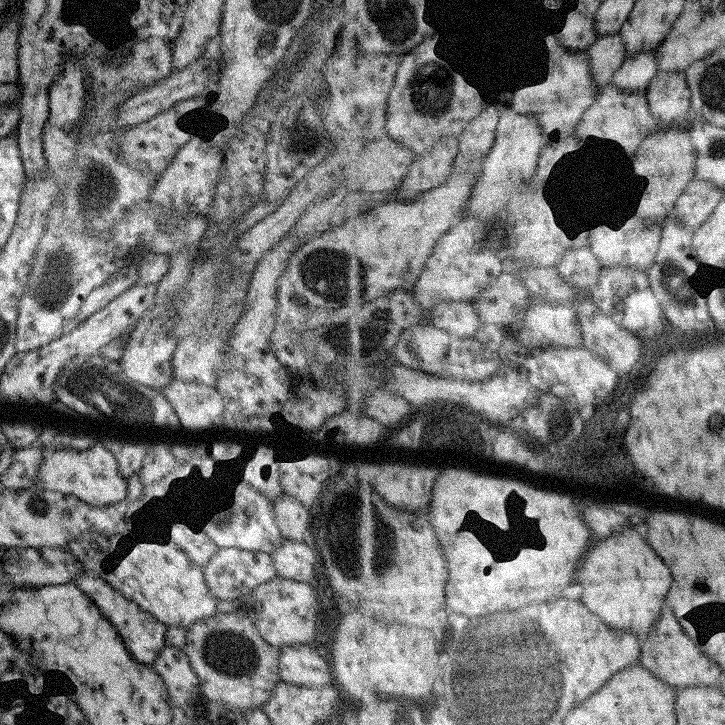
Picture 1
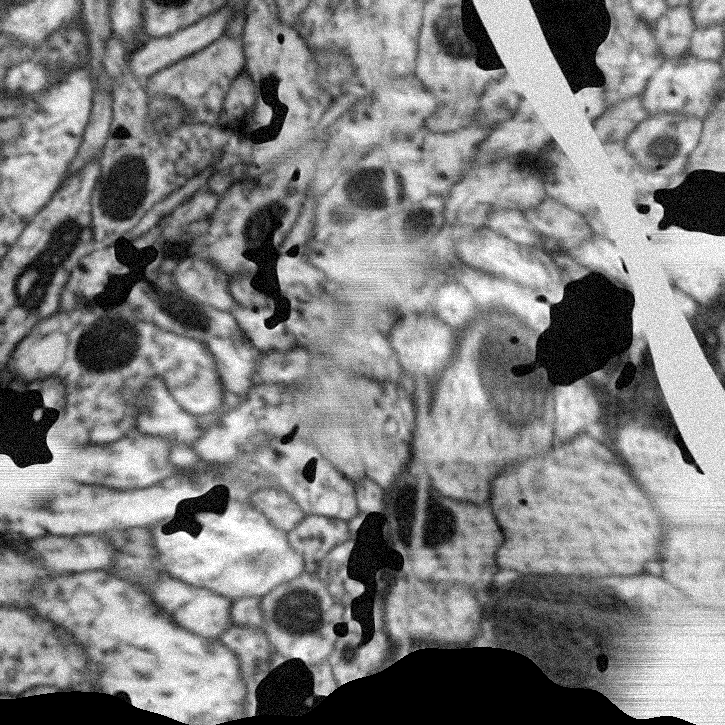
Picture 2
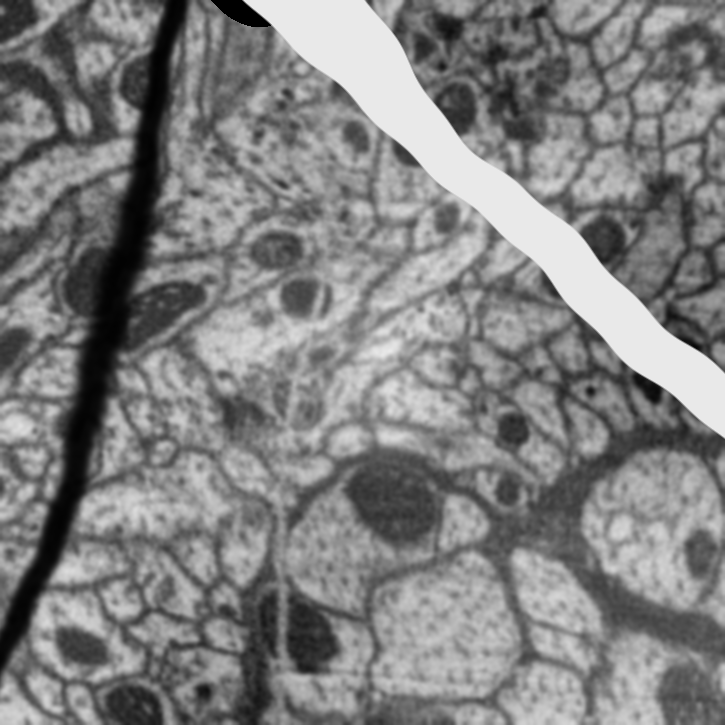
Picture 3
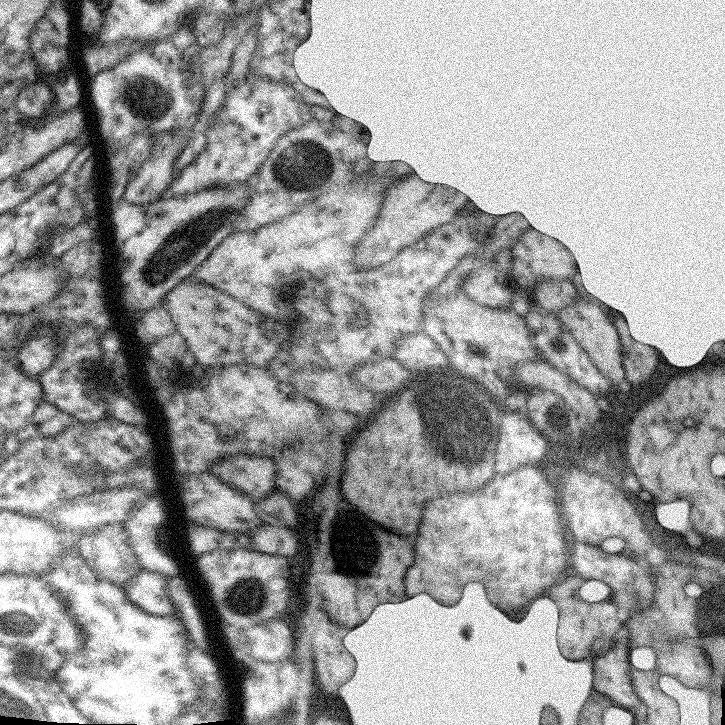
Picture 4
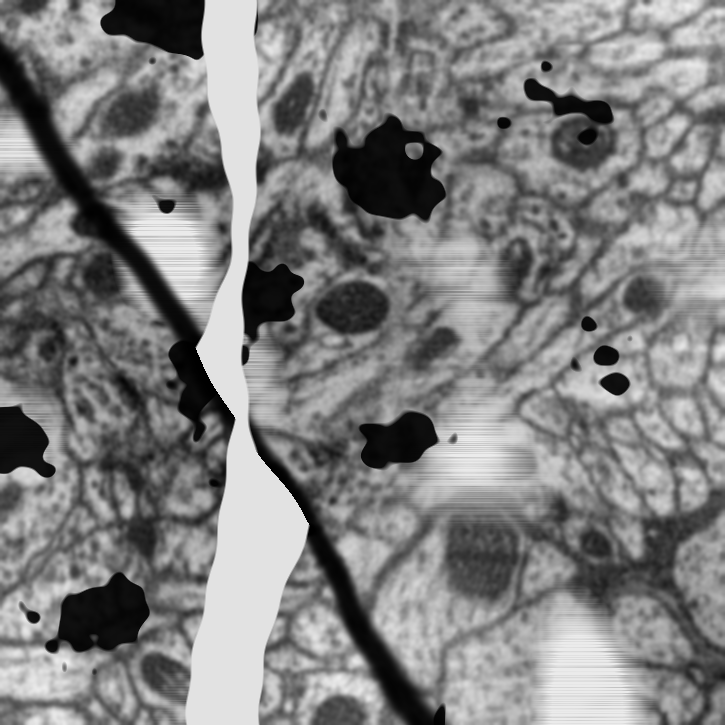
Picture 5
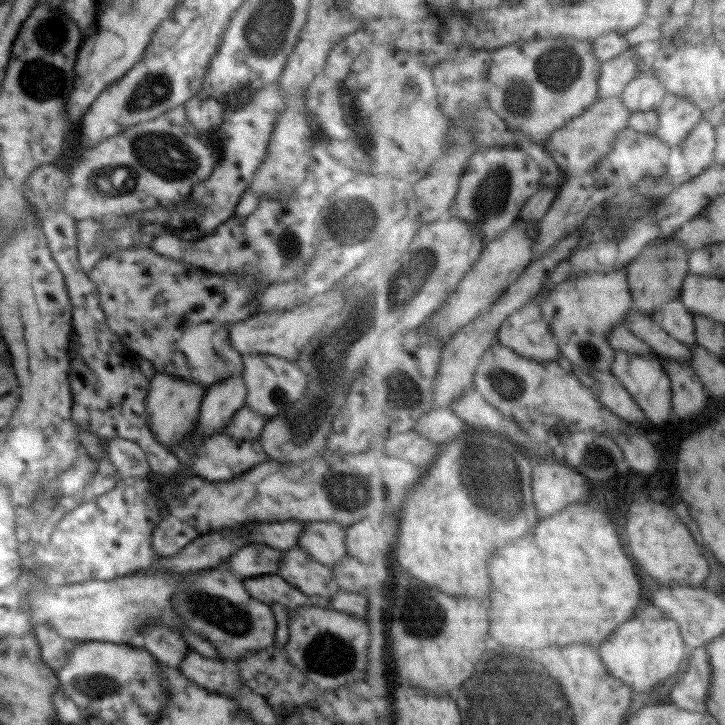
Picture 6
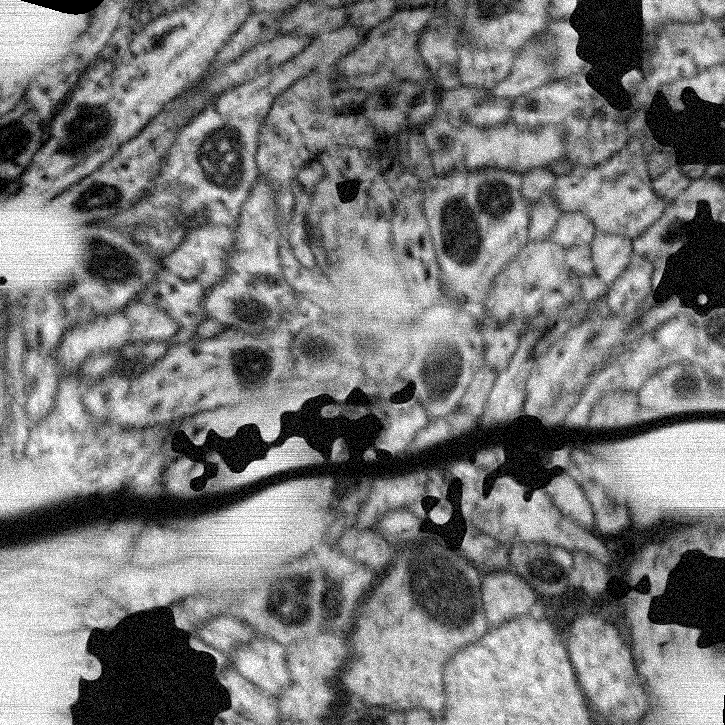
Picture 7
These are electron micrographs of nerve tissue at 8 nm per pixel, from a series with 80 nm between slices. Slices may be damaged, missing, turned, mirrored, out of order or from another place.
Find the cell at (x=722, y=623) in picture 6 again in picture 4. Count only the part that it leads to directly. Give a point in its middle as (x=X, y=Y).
(x=619, y=574)

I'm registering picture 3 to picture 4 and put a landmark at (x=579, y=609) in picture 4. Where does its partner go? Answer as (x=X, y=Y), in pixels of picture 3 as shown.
(x=553, y=697)

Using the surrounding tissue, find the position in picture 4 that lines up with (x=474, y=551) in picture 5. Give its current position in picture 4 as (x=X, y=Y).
(x=452, y=433)

